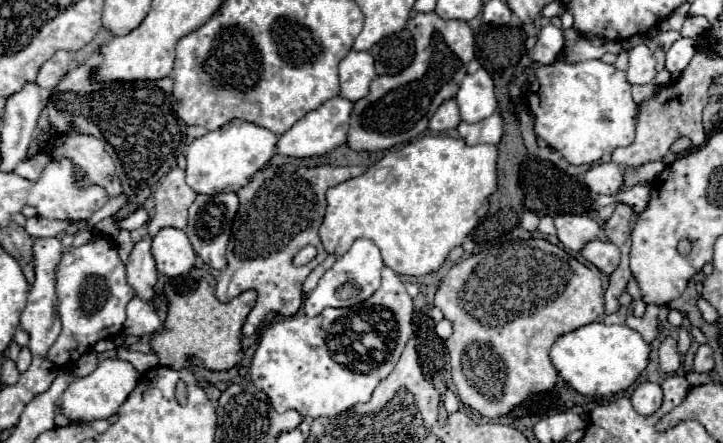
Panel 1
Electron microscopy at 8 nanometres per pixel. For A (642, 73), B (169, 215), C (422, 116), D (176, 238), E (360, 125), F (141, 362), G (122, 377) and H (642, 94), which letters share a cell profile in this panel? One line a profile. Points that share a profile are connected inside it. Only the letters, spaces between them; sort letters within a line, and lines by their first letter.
A
B
C E
D
F
G
H

